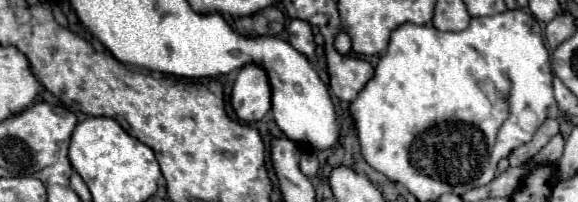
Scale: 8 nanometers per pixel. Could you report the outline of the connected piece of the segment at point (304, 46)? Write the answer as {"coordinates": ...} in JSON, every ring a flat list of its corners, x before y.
{"coordinates":[[290,21,288,25,288,39,290,39,290,45,304,53,306,57,312,57,314,55,314,37,312,37,312,29,306,21]]}

